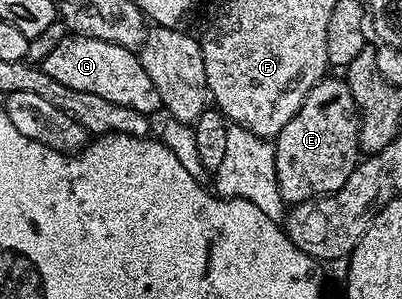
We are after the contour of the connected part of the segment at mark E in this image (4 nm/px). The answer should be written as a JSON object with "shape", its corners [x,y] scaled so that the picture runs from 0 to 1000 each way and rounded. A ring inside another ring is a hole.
{"shape":[[[806,258],[756,324],[756,351],[679,468],[687,605],[704,682],[729,686],[826,652],[896,542],[891,388],[858,261]]]}

